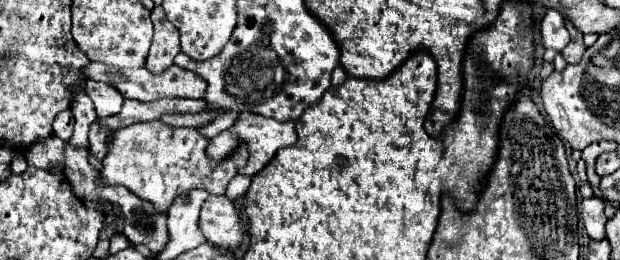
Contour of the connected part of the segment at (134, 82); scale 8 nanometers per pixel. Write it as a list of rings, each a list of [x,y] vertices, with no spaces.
[[[88,62],[82,70],[88,78],[100,80],[106,84],[112,84],[122,92],[124,98],[136,98],[136,100],[160,100],[160,98],[204,98],[206,94],[206,80],[202,80],[198,74],[184,70],[180,66],[170,66],[162,74],[150,74],[144,66],[142,68],[116,68],[116,66],[106,66],[102,62]]]

